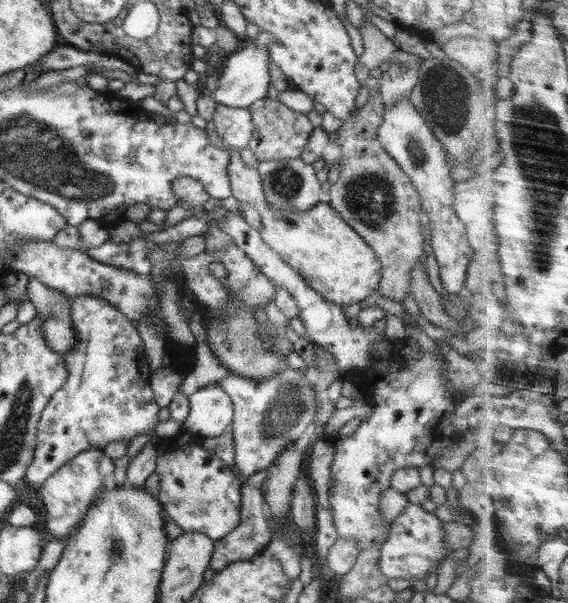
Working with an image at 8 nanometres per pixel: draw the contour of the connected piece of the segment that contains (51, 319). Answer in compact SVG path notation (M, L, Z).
M30 277L27 281L27 299L41 315L41 333L48 347L62 354L71 350L77 342L71 318L72 300Z

